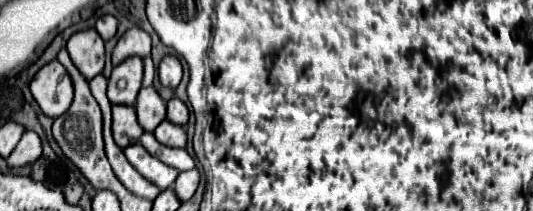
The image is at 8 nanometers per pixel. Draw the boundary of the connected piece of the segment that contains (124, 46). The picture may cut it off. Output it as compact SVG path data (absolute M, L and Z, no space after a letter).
M130 28L126 34L118 40L114 52L112 52L112 64L118 66L128 56L148 56L150 54L150 36L142 28Z

